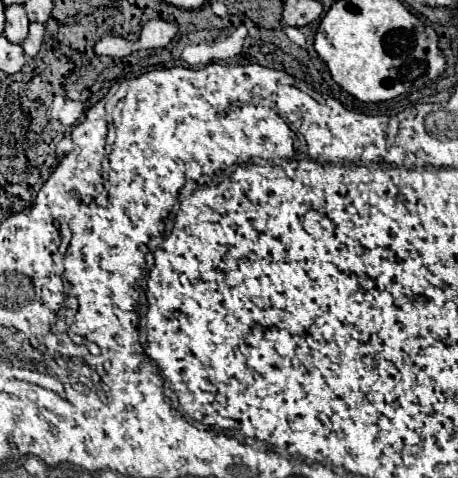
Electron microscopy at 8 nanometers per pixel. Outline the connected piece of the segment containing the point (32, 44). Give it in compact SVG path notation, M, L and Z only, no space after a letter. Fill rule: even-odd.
M30 24L30 32L28 32L26 40L22 42L24 54L34 58L42 46L42 40L44 40L44 24Z

